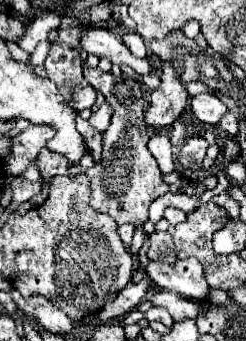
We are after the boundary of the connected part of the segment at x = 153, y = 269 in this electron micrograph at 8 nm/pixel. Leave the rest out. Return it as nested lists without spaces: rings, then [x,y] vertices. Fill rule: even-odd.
[[[196,257],[178,259],[176,263],[154,263],[150,261],[146,267],[148,277],[154,281],[154,285],[180,293],[188,299],[206,301],[210,293],[210,285],[206,285],[202,265]]]

